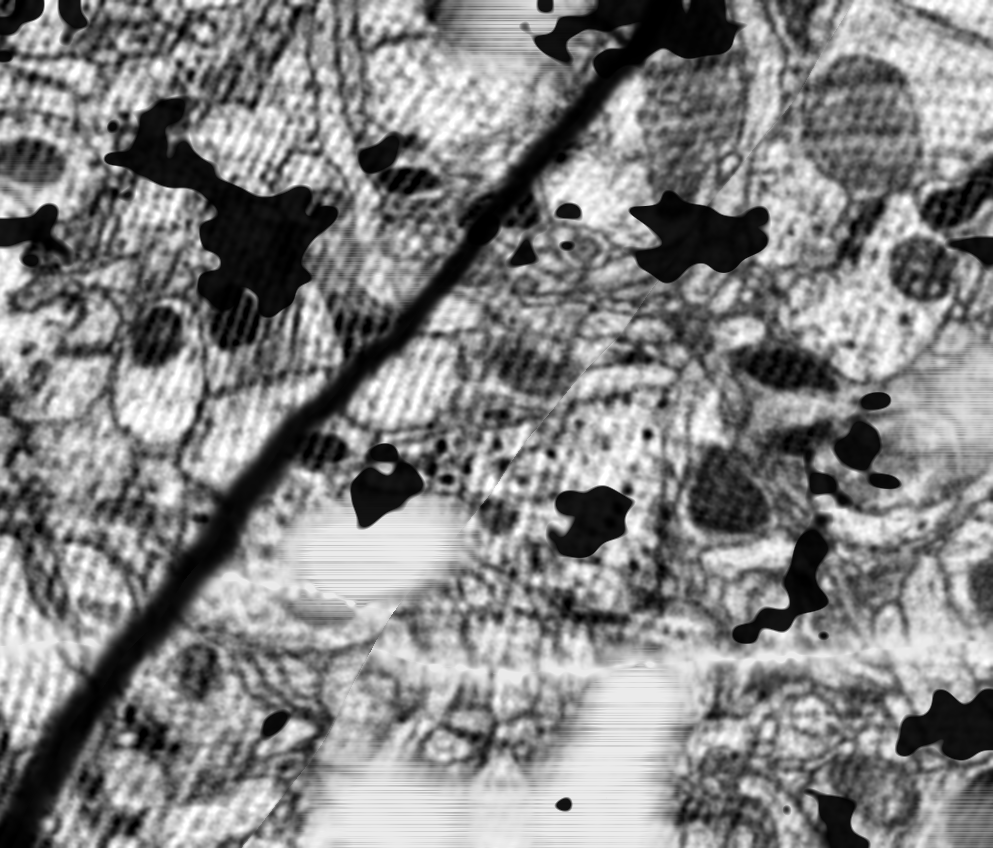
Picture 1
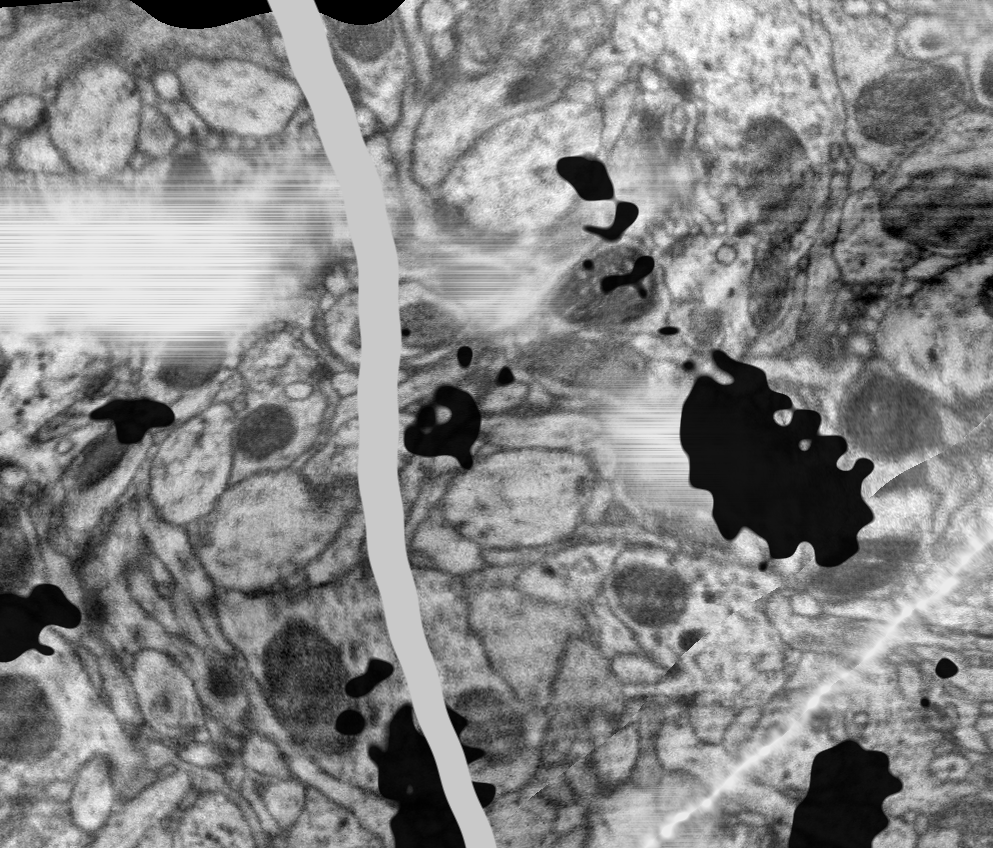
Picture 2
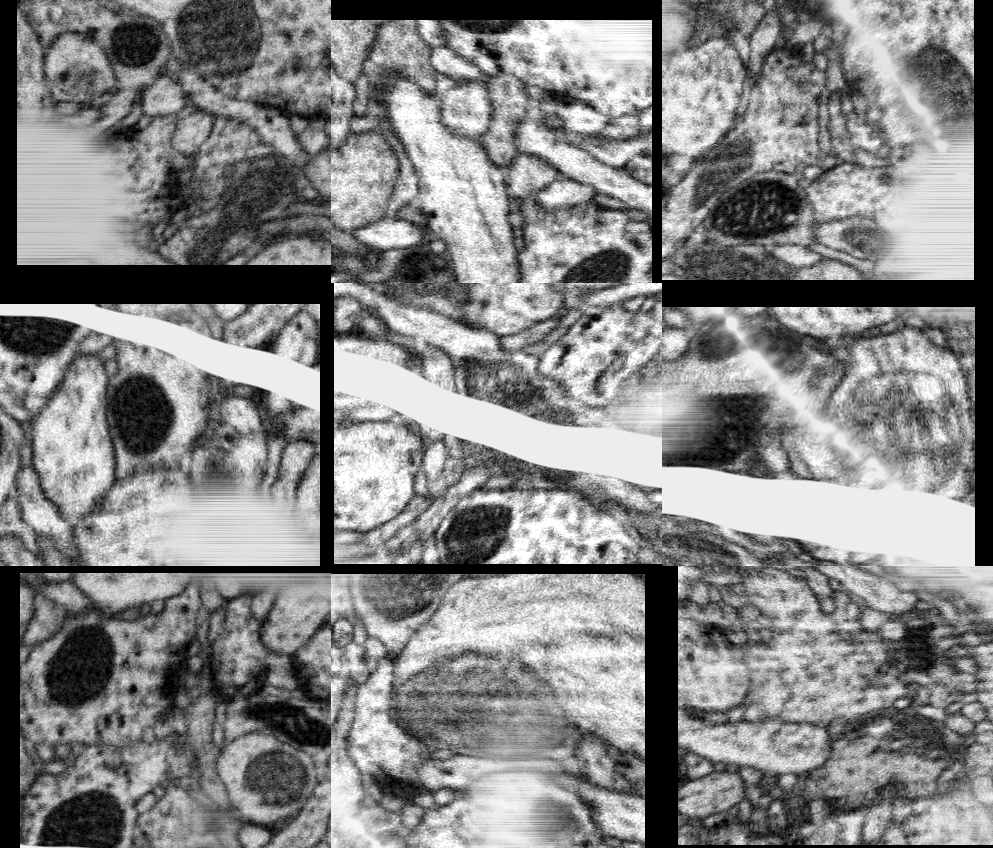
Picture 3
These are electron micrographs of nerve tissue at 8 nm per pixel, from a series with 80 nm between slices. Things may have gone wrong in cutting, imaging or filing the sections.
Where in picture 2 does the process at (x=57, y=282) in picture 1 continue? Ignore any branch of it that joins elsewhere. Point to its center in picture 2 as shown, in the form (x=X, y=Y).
(x=59, y=425)

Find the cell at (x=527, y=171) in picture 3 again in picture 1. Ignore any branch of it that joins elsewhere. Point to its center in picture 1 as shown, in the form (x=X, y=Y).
(x=507, y=698)

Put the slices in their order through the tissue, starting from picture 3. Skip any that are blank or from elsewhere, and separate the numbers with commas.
3, 2, 1

